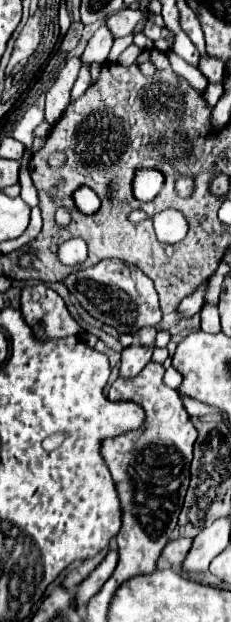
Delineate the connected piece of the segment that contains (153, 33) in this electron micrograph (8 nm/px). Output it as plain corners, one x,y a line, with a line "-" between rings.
150,20
144,24
144,28
142,28
142,34
144,36
148,36
148,38
152,38
152,40
160,40
160,38
168,38
170,42
174,42
174,34
168,30
168,28
160,28
160,26
156,26
156,24
152,24

